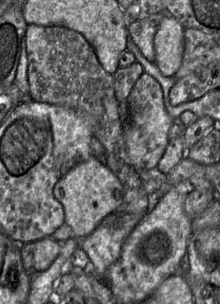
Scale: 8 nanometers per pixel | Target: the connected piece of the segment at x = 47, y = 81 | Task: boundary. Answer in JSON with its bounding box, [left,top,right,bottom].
[25,24,148,214]

